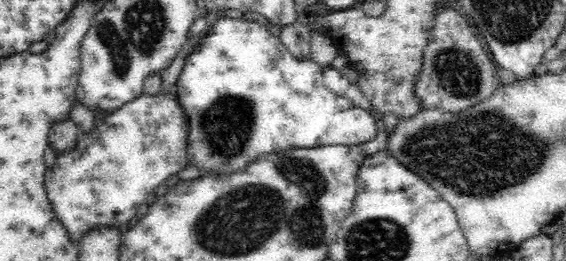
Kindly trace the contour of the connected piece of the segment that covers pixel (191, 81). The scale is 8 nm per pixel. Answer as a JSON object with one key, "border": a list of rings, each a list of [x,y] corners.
{"border":[[[219,16],[208,30],[203,30],[201,40],[197,49],[187,55],[183,71],[179,74],[179,80],[176,83],[177,95],[179,97],[179,106],[183,107],[183,112],[187,115],[187,121],[190,125],[189,137],[187,137],[188,165],[203,169],[205,173],[235,173],[235,170],[245,169],[251,165],[251,161],[257,161],[259,157],[267,157],[269,153],[277,153],[280,150],[291,150],[296,148],[315,148],[327,145],[359,145],[371,141],[377,133],[376,121],[373,115],[365,109],[353,105],[345,97],[331,92],[324,85],[323,66],[307,59],[297,59],[293,57],[285,48],[281,40],[271,34],[267,26],[263,26],[255,21],[245,20],[243,17],[231,18],[229,16]]]}

